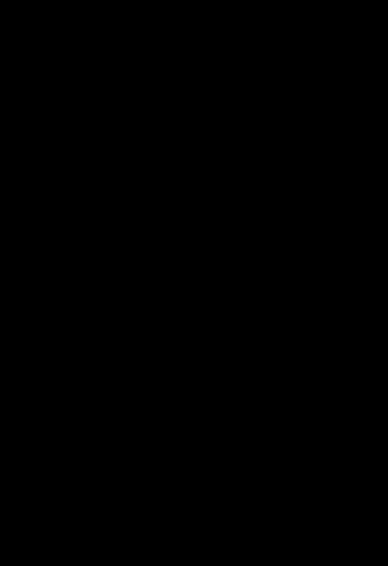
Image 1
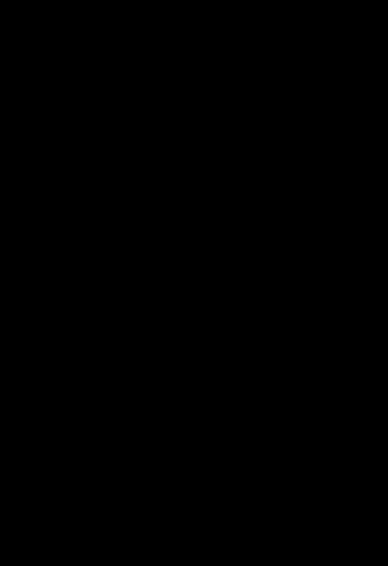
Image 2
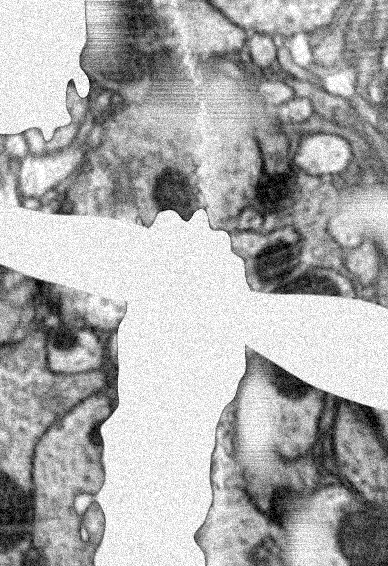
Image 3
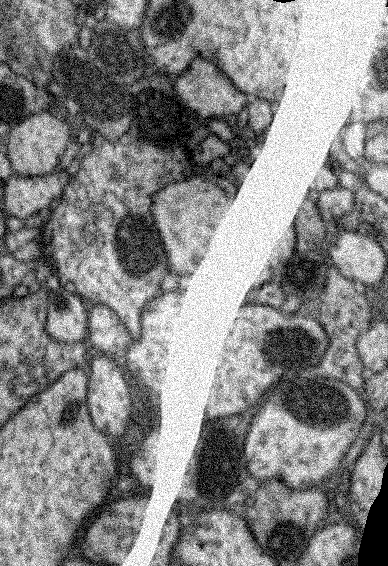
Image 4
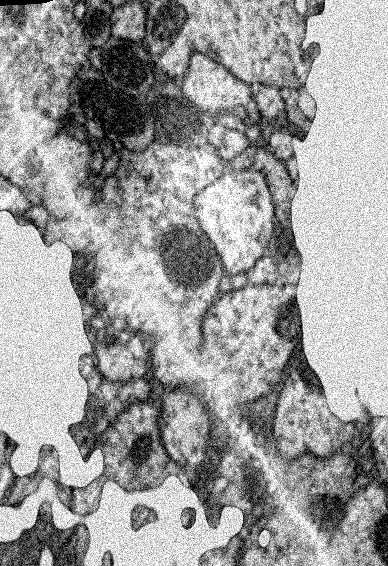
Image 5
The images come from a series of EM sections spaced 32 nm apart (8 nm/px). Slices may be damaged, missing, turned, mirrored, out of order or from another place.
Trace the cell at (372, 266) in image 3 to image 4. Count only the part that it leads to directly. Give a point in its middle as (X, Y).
(384, 390)

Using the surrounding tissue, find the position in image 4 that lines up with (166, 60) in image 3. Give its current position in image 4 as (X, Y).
(150, 100)

